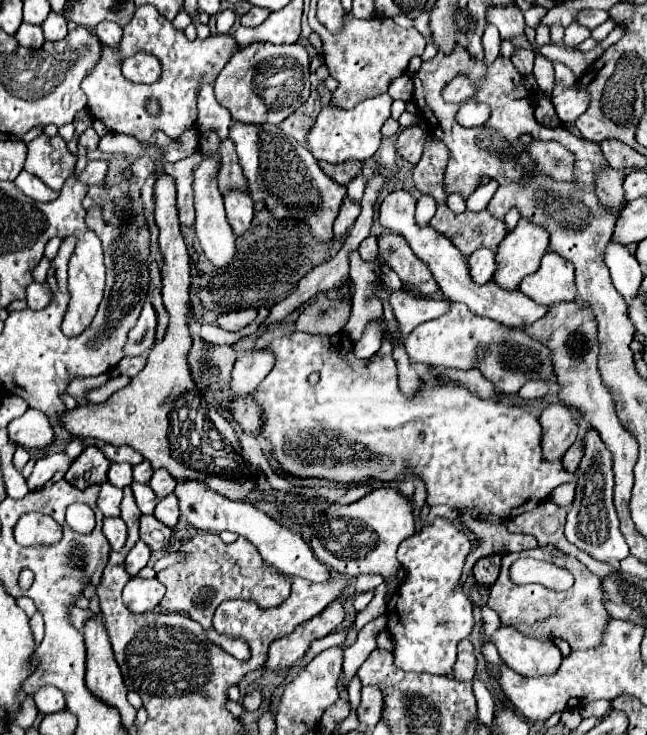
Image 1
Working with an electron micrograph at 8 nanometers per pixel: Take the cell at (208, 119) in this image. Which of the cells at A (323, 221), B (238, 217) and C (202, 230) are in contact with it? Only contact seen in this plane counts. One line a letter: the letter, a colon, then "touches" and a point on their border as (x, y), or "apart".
A: touches (229, 128)
B: apart
C: touches (214, 134)

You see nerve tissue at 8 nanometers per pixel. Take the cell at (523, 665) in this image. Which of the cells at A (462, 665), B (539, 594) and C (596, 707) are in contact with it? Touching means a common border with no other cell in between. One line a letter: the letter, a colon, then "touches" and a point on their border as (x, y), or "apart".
A: apart
B: touches (526, 635)
C: apart

